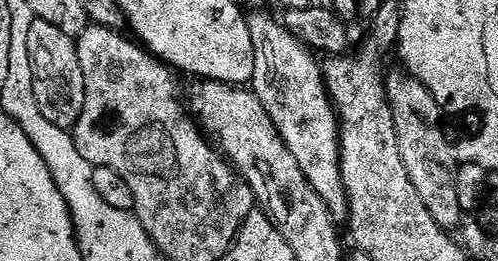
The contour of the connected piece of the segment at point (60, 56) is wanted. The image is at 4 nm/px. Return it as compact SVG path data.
M56 20L39 21L31 23L31 32L27 34L27 51L31 51L31 75L35 79L35 99L39 102L39 111L49 125L60 129L72 130L79 123L79 115L83 115L85 106L85 80L83 67L79 67L77 54L77 41L69 38Z

